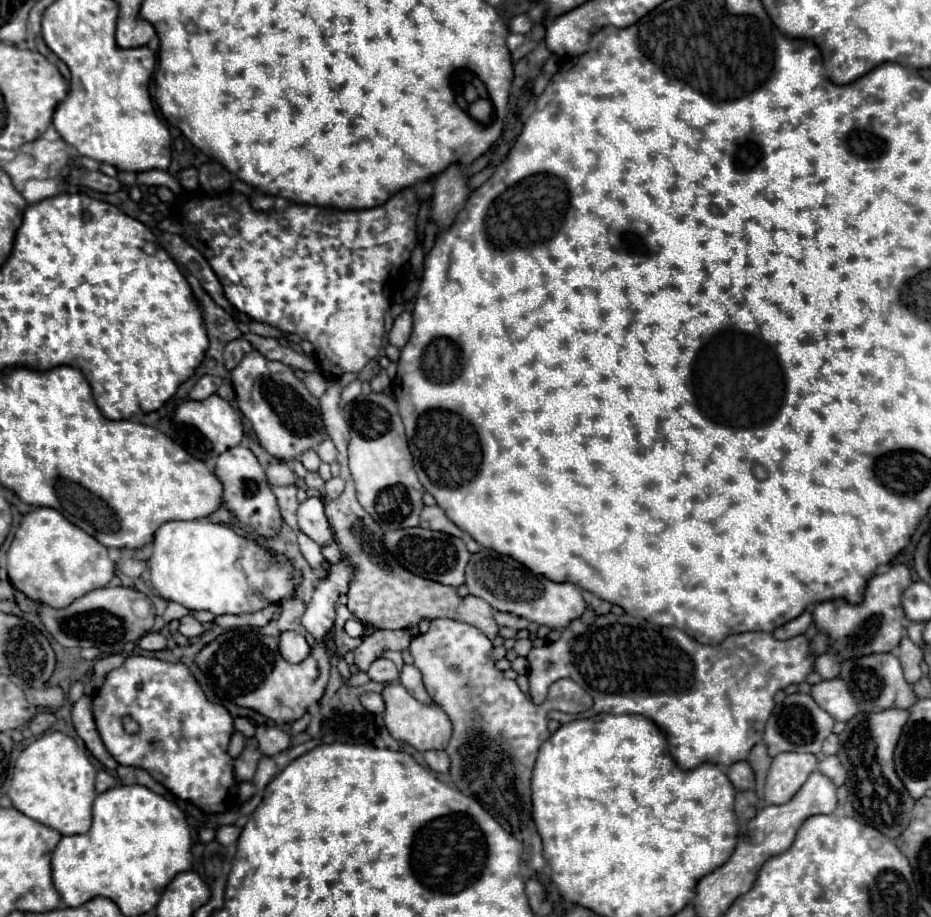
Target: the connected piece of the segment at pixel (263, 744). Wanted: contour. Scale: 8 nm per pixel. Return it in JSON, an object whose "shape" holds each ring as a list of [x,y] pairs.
{"shape":[[[261,726],[261,728],[257,728],[255,738],[259,742],[259,750],[265,756],[275,756],[275,754],[289,748],[289,736],[277,726]]]}

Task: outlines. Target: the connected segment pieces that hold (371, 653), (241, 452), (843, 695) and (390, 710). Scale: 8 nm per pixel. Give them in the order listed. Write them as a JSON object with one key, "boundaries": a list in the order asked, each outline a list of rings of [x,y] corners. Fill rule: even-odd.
{"boundaries":[[[[375,630],[371,636],[365,636],[361,646],[353,650],[355,654],[355,666],[363,672],[375,662],[377,658],[383,656],[387,650],[397,650],[403,652],[411,644],[411,632],[409,630]]],[[[239,444],[235,448],[229,448],[217,458],[215,474],[219,476],[219,480],[223,482],[223,488],[225,488],[223,506],[229,508],[245,526],[249,526],[257,534],[275,536],[277,530],[279,530],[281,512],[279,512],[277,500],[275,500],[275,494],[267,486],[265,470],[261,468],[261,464],[255,458],[255,454],[243,444]]],[[[823,680],[811,688],[813,700],[835,720],[847,722],[857,714],[857,702],[843,680]]],[[[391,684],[383,690],[385,700],[385,726],[395,740],[403,740],[417,748],[419,752],[425,750],[445,750],[447,740],[451,740],[451,722],[447,714],[439,706],[425,706],[417,702],[401,684]]]]}

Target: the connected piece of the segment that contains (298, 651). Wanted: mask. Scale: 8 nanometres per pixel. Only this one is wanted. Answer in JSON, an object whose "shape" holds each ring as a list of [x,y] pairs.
{"shape":[[[291,630],[281,632],[281,636],[279,636],[279,652],[287,662],[297,664],[297,662],[305,660],[309,656],[309,650],[311,650],[311,646],[307,644],[307,640],[301,634],[291,632]]]}

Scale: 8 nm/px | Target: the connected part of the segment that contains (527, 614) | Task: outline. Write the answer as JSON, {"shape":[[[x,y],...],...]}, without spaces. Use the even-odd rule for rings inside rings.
{"shape":[[[483,548],[477,554],[473,554],[469,564],[467,564],[465,574],[467,574],[465,584],[469,588],[469,594],[483,598],[499,612],[523,616],[529,622],[545,624],[551,630],[565,630],[573,620],[581,618],[583,612],[587,610],[587,604],[581,596],[581,590],[575,584],[551,582],[545,576],[533,574],[517,560],[513,560],[509,556],[501,556],[493,550]],[[477,566],[479,566],[479,572],[477,572]]]}

